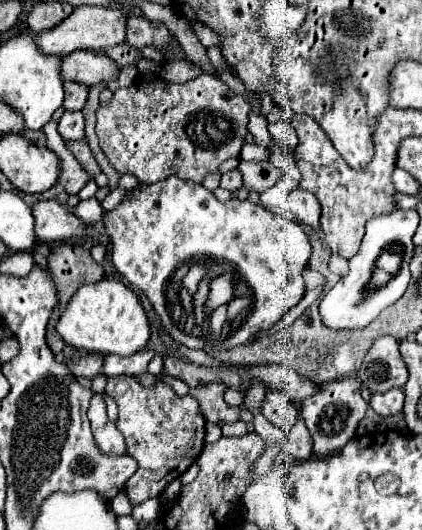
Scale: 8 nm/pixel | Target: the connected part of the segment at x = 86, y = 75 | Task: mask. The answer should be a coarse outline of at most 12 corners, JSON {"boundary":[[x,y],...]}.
{"boundary":[[101,52],[63,58],[63,80],[107,84],[119,66]]}

